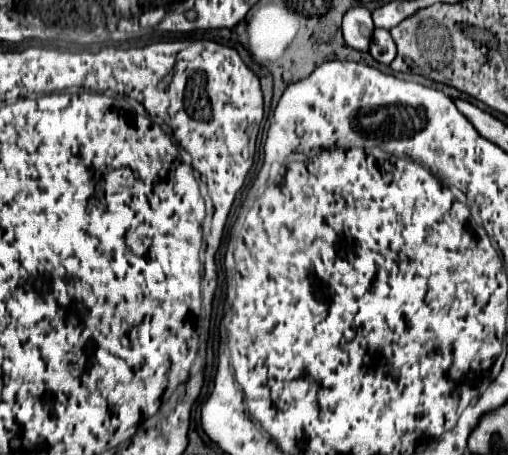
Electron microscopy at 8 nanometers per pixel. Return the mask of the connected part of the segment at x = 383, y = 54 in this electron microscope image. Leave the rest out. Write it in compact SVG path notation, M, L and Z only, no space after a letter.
M375 29L373 39L369 45L369 53L375 61L389 65L395 59L395 43L391 39L391 33L387 29Z

